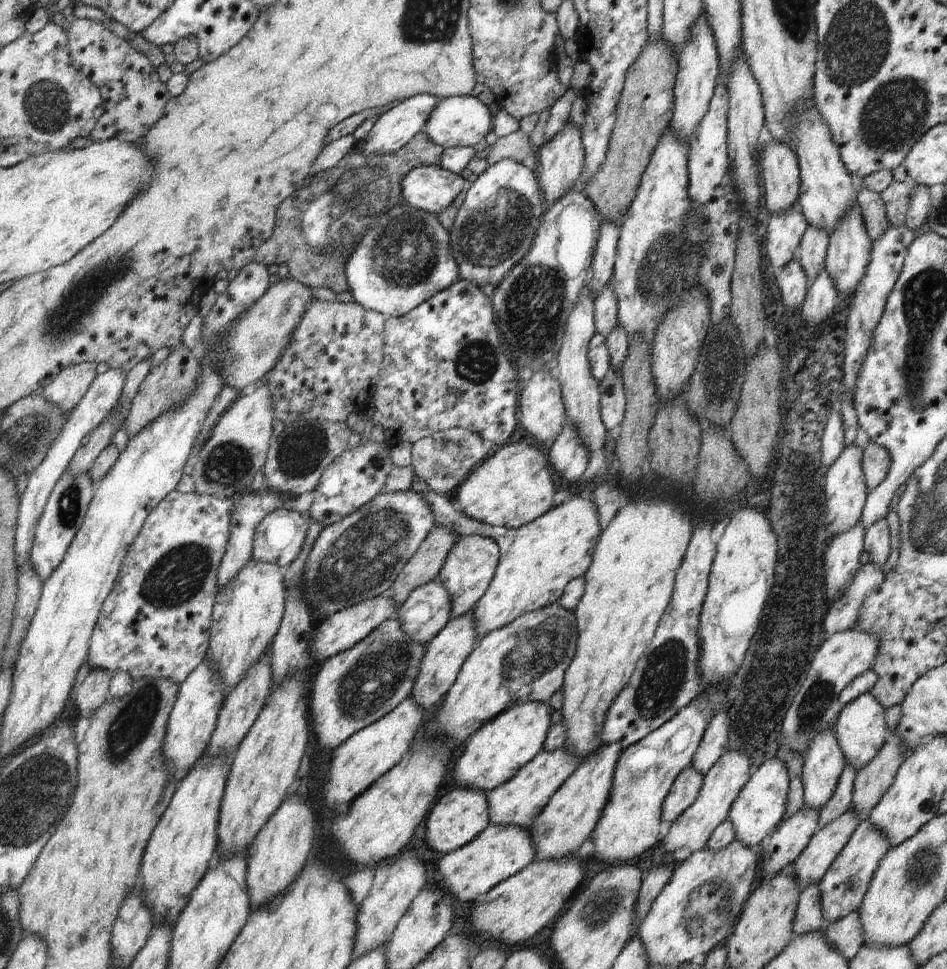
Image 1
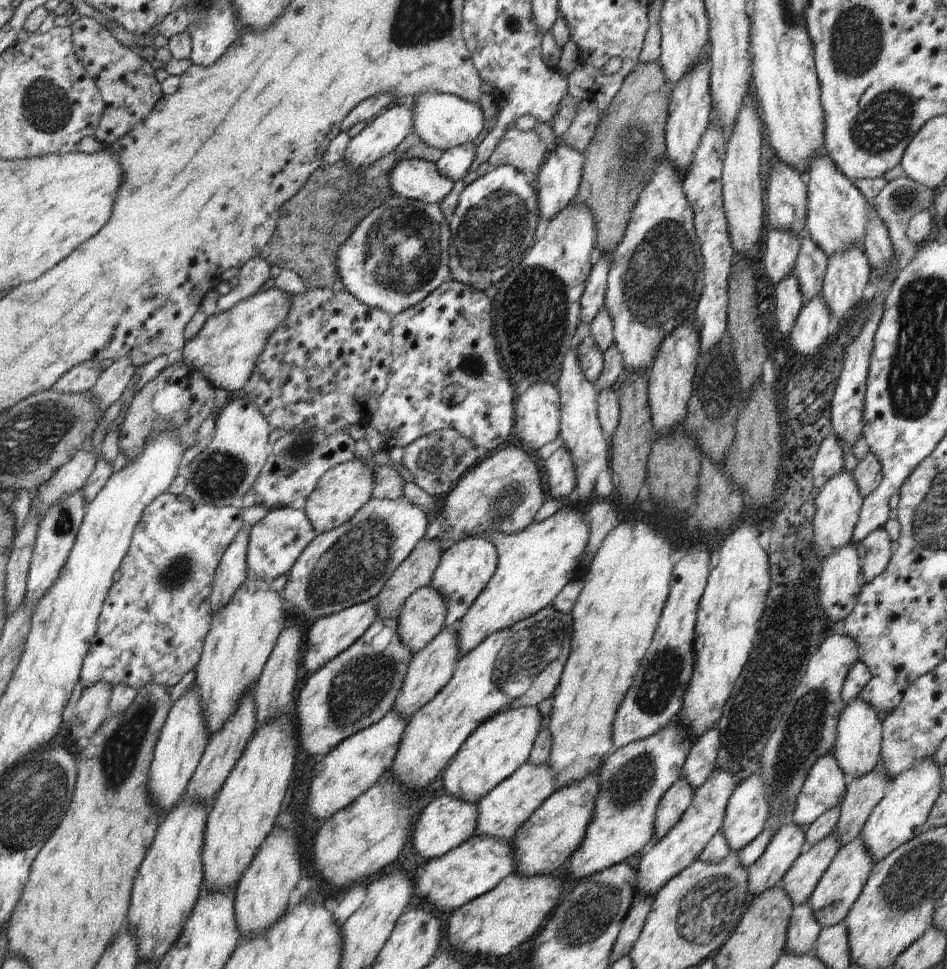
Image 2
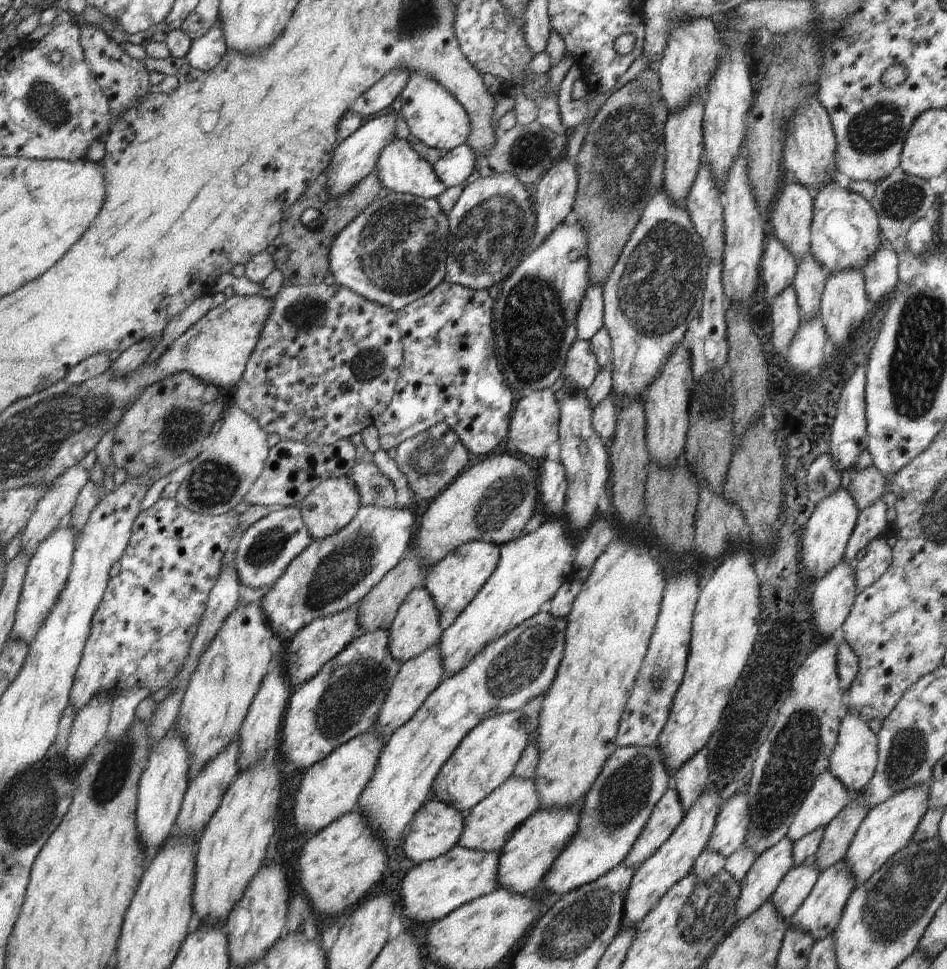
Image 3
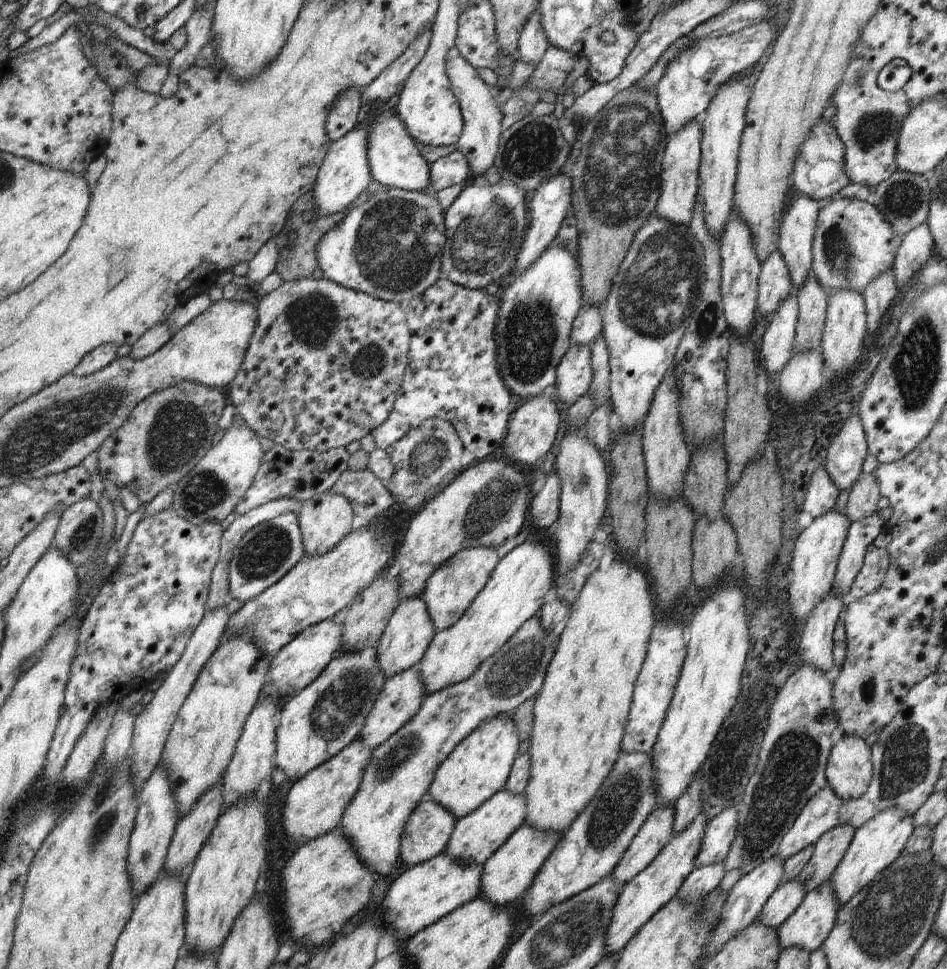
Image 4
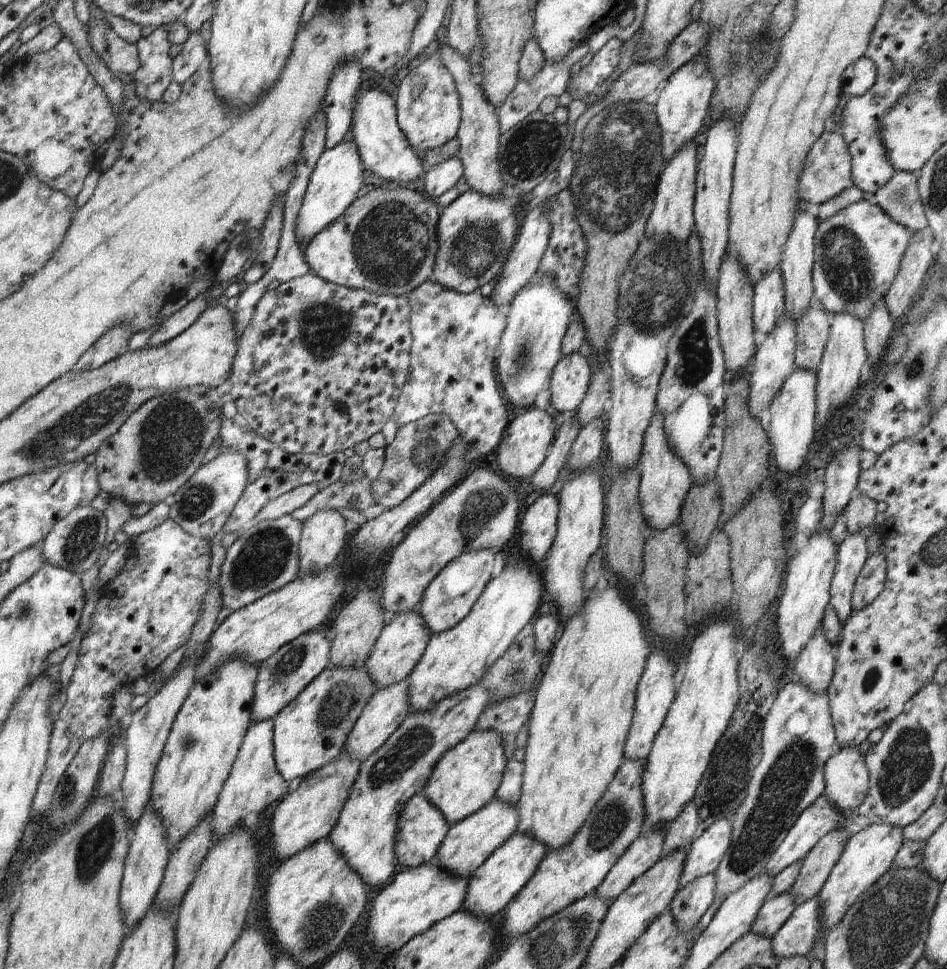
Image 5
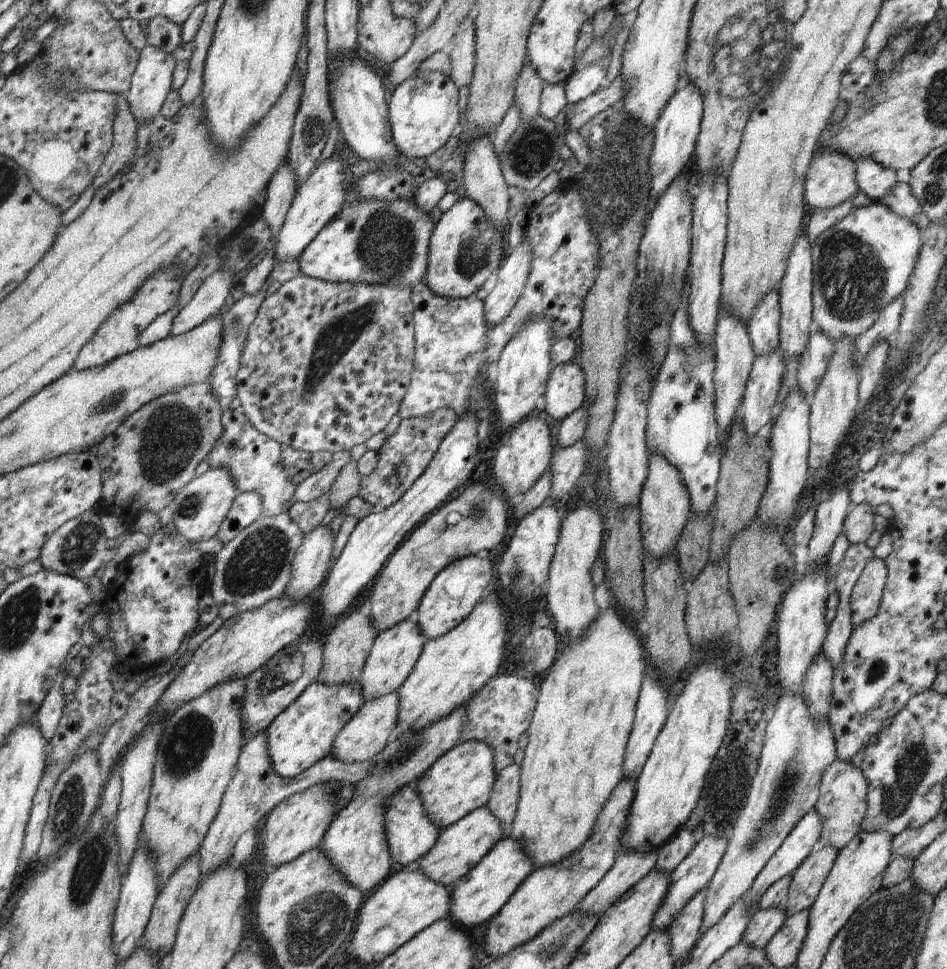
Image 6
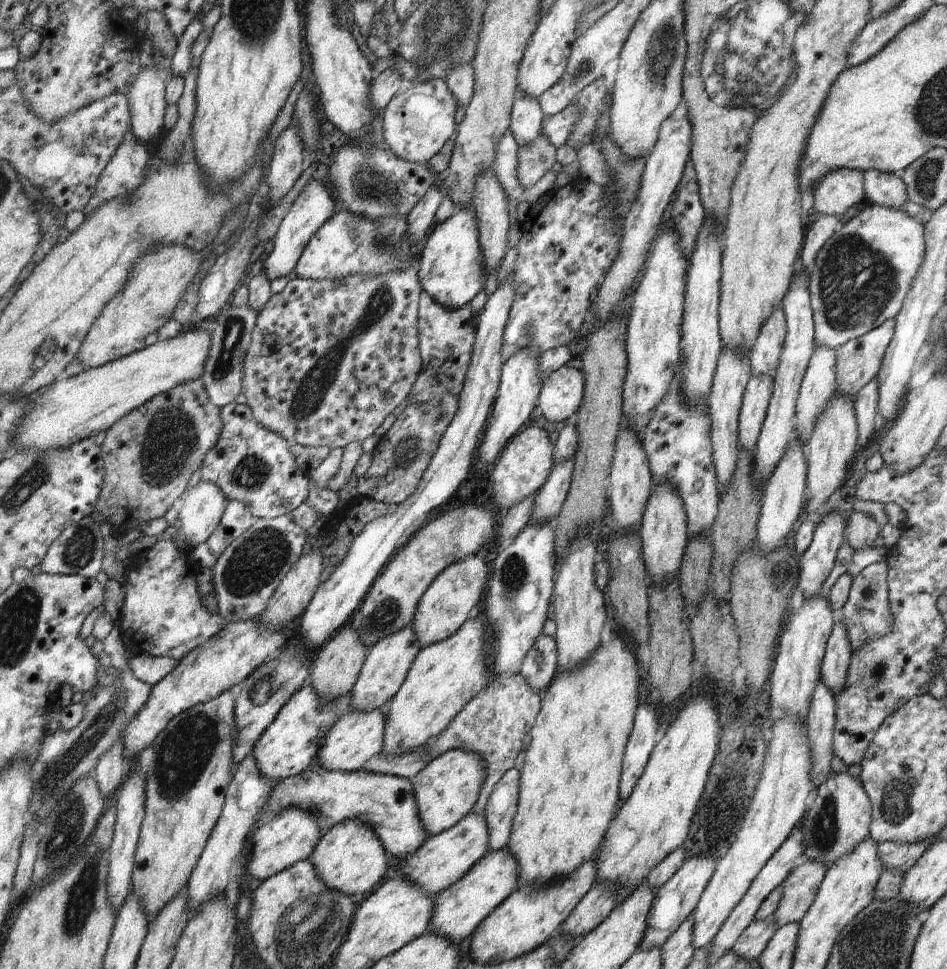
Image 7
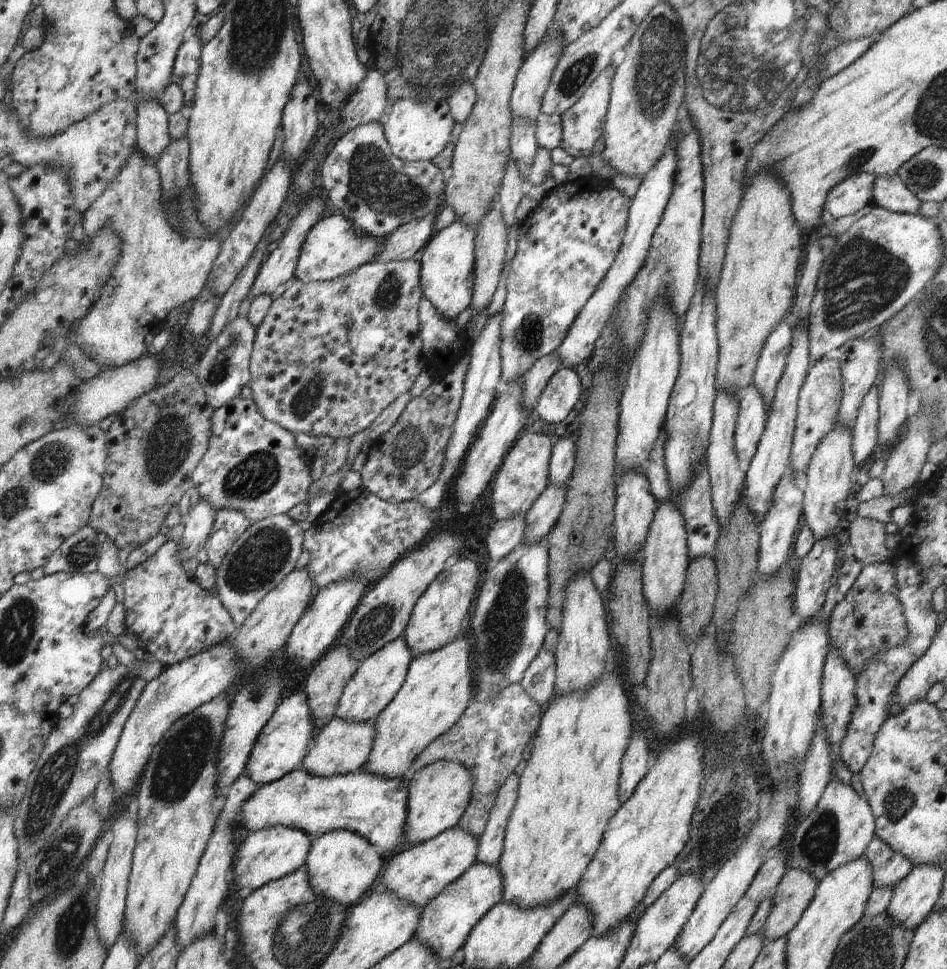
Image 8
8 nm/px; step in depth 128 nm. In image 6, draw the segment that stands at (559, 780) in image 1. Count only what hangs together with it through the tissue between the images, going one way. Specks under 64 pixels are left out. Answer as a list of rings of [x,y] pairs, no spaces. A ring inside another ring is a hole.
[[[487,807],[478,808],[455,824],[442,829],[434,848],[422,856],[415,867],[422,869],[434,882],[451,886],[456,880],[466,877],[502,839],[502,822]]]

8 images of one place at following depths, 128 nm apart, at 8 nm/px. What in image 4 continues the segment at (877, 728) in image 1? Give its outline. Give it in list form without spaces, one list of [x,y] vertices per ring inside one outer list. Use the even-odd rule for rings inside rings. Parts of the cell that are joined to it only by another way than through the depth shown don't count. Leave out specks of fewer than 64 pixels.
[[[842,733],[841,738],[830,752],[825,769],[827,784],[838,798],[842,798],[842,800],[856,799],[866,792],[874,774],[871,758],[871,747],[864,738]]]

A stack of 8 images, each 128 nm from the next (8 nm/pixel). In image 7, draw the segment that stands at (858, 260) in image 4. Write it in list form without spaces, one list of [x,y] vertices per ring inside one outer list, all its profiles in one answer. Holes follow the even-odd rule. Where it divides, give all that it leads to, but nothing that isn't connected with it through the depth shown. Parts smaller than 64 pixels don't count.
[[[867,204],[859,216],[853,217],[840,230],[836,230],[818,251],[809,276],[815,346],[836,349],[874,330],[883,322],[894,319],[902,310],[904,299],[924,262],[925,252],[925,225],[901,209]]]

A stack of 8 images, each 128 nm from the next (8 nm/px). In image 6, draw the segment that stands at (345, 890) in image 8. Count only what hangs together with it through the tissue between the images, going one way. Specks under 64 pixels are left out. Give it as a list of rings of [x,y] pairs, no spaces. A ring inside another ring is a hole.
[[[468,703],[460,704],[446,718],[438,722],[432,722],[418,730],[414,728],[402,732],[400,736],[386,744],[386,747],[372,760],[374,766],[366,774],[366,778],[362,778],[352,786],[354,788],[352,800],[335,816],[319,848],[332,862],[332,866],[354,888],[368,892],[383,884],[391,876],[392,859],[384,829],[385,800],[388,796],[396,794],[402,786],[413,785],[415,780],[426,774],[436,760],[460,743]]]

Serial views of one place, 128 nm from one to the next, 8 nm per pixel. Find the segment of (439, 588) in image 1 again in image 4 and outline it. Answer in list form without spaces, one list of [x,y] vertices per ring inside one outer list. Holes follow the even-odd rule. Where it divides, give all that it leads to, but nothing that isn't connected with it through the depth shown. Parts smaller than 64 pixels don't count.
[[[421,596],[402,599],[392,617],[388,620],[388,625],[376,647],[376,650],[378,650],[378,664],[380,664],[386,679],[419,664],[434,636],[436,636],[436,626],[432,624],[428,608],[426,608]]]

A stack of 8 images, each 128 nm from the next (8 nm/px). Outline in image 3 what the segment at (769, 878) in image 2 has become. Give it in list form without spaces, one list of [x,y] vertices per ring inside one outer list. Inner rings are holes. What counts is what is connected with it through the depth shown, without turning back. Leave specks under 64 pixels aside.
[[[786,836],[761,854],[739,882],[741,895],[737,902],[736,918],[742,922],[756,912],[774,894],[780,881],[793,867],[794,843]]]

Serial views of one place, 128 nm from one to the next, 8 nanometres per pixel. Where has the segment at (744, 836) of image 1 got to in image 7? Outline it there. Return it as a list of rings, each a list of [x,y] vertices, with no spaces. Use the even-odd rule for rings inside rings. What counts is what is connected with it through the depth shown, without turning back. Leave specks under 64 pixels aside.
[[[698,854],[690,860],[684,861],[680,870],[670,880],[659,888],[655,894],[652,906],[650,907],[646,930],[643,939],[639,944],[641,951],[647,951],[661,946],[678,930],[678,927],[693,914],[708,881],[714,874],[717,862],[714,860],[719,854],[708,856]],[[699,857],[699,858],[698,858]],[[707,857],[707,858],[706,858]]]

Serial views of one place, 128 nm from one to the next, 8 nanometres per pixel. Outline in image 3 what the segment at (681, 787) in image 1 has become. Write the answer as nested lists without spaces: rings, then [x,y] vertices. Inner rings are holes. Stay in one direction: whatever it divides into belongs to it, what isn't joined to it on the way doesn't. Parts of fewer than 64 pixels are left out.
[[[671,785],[655,804],[646,826],[632,845],[632,852],[626,855],[622,864],[638,869],[640,864],[644,864],[672,836],[684,815],[679,796]]]

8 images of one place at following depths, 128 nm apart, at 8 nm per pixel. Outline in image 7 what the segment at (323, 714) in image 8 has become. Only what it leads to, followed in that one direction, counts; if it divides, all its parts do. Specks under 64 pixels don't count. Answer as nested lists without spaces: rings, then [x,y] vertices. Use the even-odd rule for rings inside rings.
[[[354,623],[348,624],[339,631],[340,634],[336,633],[336,636],[333,636],[317,650],[317,655],[313,655],[312,666],[309,670],[310,678],[312,678],[310,686],[316,691],[322,703],[335,701],[349,694],[368,652],[368,648],[362,644],[359,635],[355,631]]]

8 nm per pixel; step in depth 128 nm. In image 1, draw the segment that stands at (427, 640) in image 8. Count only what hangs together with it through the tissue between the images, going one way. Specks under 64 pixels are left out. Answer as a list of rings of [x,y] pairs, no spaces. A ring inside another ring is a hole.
[[[468,535],[453,544],[436,578],[451,596],[451,619],[471,612],[481,596],[484,596],[496,572],[499,552],[499,544],[495,540],[480,535]]]

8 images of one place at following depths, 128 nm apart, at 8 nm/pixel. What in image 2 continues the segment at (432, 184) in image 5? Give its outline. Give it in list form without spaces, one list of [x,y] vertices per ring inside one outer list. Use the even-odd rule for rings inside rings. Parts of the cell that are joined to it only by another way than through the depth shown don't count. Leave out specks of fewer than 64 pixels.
[[[466,143],[443,151],[443,155],[435,162],[438,172],[457,183],[467,179],[466,175],[475,159],[474,143]]]

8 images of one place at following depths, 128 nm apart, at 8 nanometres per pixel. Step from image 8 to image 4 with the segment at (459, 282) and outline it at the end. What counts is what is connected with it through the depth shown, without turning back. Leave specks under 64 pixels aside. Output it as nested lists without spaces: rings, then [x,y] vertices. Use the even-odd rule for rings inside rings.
[[[475,181],[464,188],[456,202],[445,211],[447,240],[443,244],[441,270],[445,279],[466,289],[482,289],[507,276],[515,269],[516,258],[526,240],[529,221],[526,216],[525,192],[512,182],[497,182],[489,184],[485,181]]]

